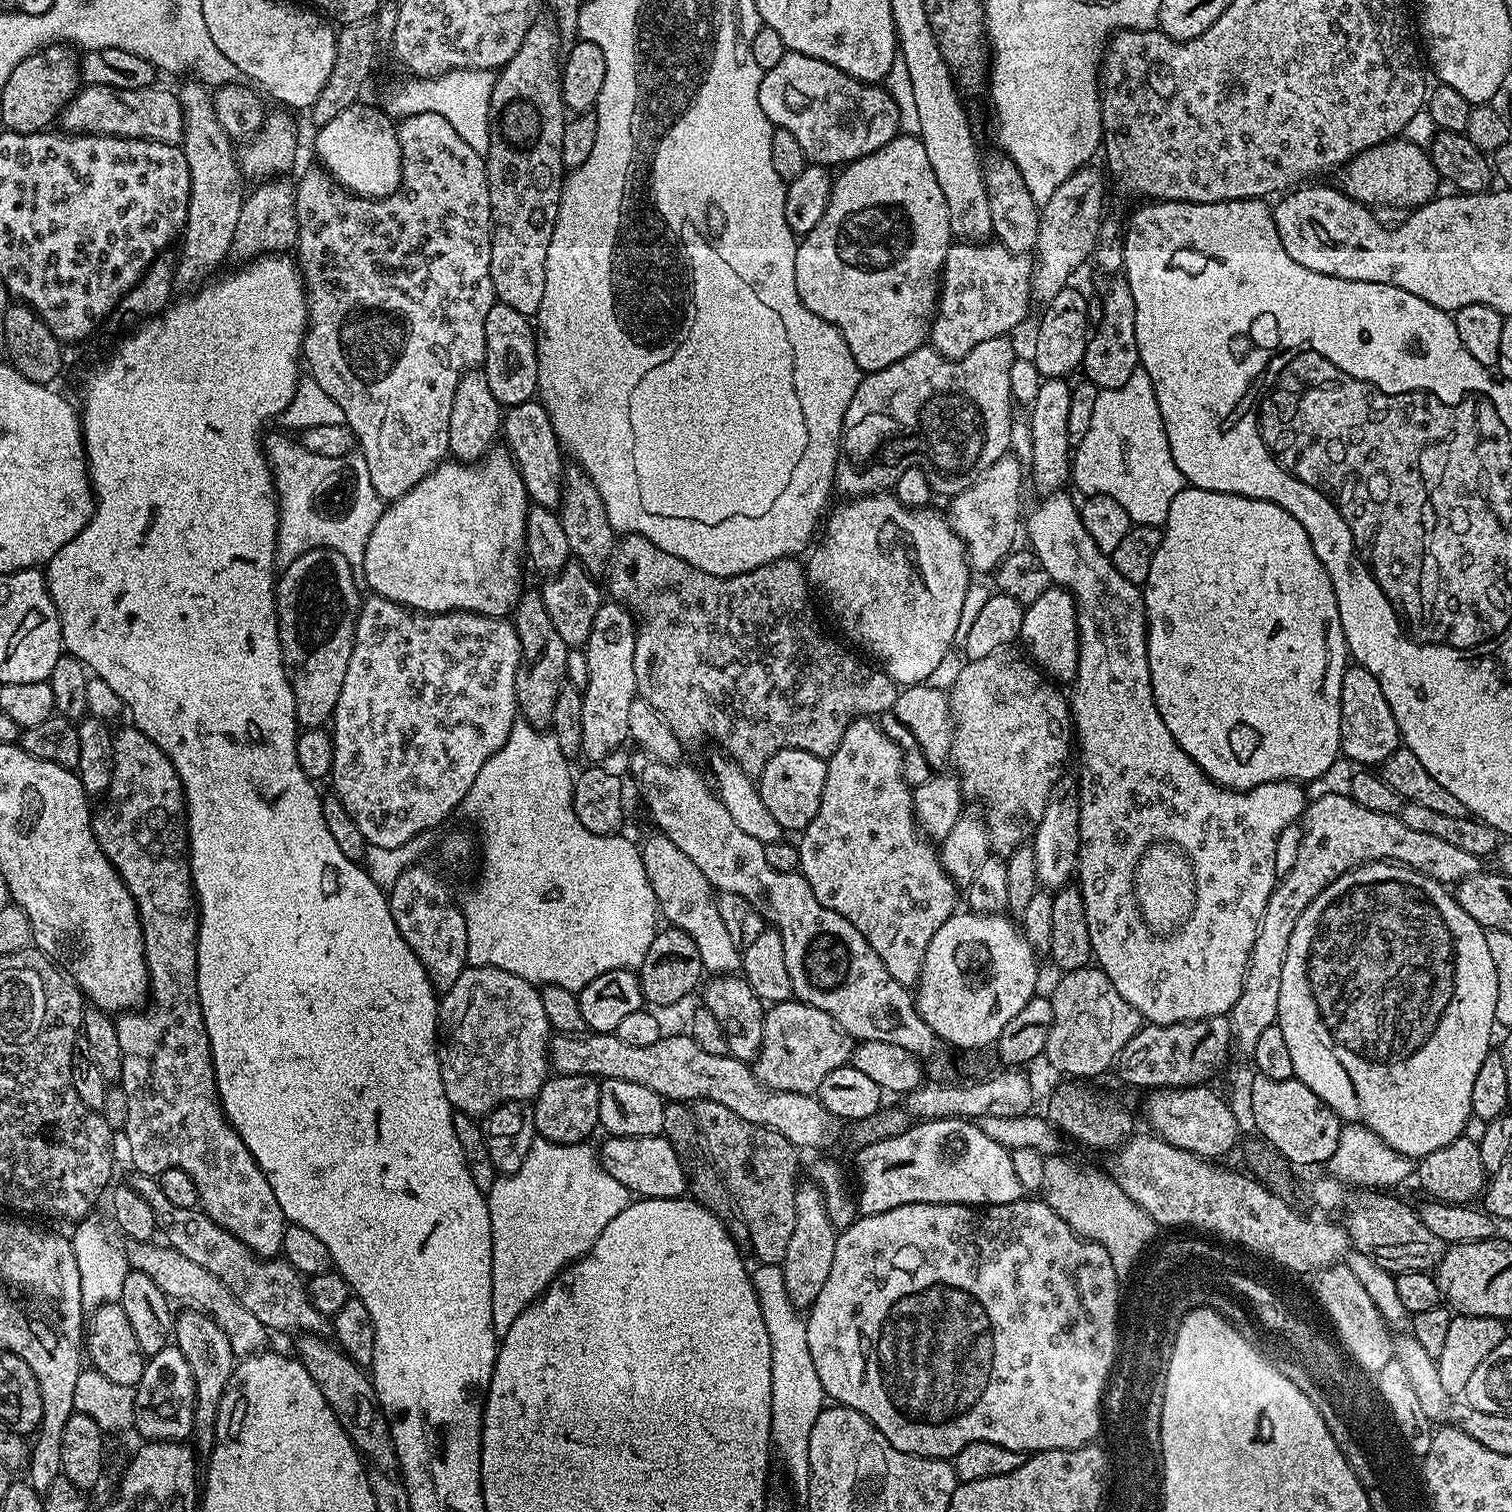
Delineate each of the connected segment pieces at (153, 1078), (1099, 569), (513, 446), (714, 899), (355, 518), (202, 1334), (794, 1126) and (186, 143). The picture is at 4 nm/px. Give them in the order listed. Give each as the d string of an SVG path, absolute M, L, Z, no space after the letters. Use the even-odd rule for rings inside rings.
M127 726L121 732L117 731L112 737L114 742L114 766L112 767L112 781L108 787L106 795L103 797L100 812L95 813L94 827L96 829L96 841L100 843L100 849L106 854L106 858L116 867L116 872L124 880L124 884L130 890L130 894L136 903L136 909L140 915L140 926L142 932L142 942L144 943L144 957L148 967L148 990L150 999L143 1010L128 1010L115 1017L116 1029L118 1030L118 1046L122 1046L124 1061L122 1062L122 1074L118 1081L119 1087L123 1088L126 1094L127 1117L126 1126L122 1130L122 1136L128 1139L128 1152L132 1155L132 1168L138 1172L149 1174L159 1174L177 1168L186 1170L190 1178L194 1178L194 1186L198 1190L200 1199L199 1207L210 1219L220 1228L226 1229L231 1236L238 1238L246 1247L261 1258L276 1258L281 1255L280 1247L284 1237L286 1221L282 1214L282 1206L278 1206L278 1198L274 1198L274 1190L270 1190L270 1182L266 1182L266 1174L258 1166L254 1154L242 1142L242 1138L237 1134L229 1120L224 1116L224 1111L220 1105L220 1095L216 1089L216 1075L212 1065L212 1047L210 1038L206 1030L206 1022L202 1018L202 1006L198 998L198 950L196 949L196 939L200 929L199 915L194 911L196 908L196 894L192 891L192 874L188 871L188 826L186 823L186 809L184 807L184 791L180 785L178 774L166 758L164 751L146 734L142 734L134 726Z
M1061 490L1054 492L1043 497L1044 501L1033 510L1032 513L1027 513L1026 516L1026 532L1028 528L1028 540L1030 545L1030 551L1036 555L1036 560L1046 570L1046 574L1050 574L1053 585L1059 586L1063 589L1067 589L1072 593L1073 602L1076 604L1077 612L1077 630L1080 634L1080 664L1077 666L1077 674L1074 681L1074 687L1076 687L1076 693L1070 696L1070 707L1072 709L1072 718L1074 721L1074 736L1078 741L1078 748L1080 744L1080 756L1084 759L1084 764L1088 767L1088 772L1092 775L1092 780L1096 784L1084 784L1079 785L1080 789L1080 856L1077 864L1077 877L1078 887L1083 894L1083 904L1086 906L1086 924L1090 926L1090 942L1092 943L1092 954L1095 963L1106 974L1106 978L1110 978L1110 982L1114 982L1114 990L1118 990L1118 994L1122 994L1122 998L1126 998L1126 1002L1130 1002L1130 1006L1134 1006L1141 1014L1141 1017L1147 1023L1150 1024L1181 1024L1187 1020L1204 1020L1208 1016L1223 1016L1231 1013L1234 1002L1238 1002L1238 994L1242 994L1244 989L1244 975L1248 972L1248 963L1252 957L1252 951L1254 950L1254 938L1258 934L1258 926L1260 925L1260 919L1262 914L1266 910L1266 902L1270 898L1273 888L1278 883L1278 871L1276 872L1276 862L1278 862L1278 852L1246 852L1246 822L1252 820L1252 814L1254 808L1256 808L1256 798L1260 798L1260 792L1297 792L1301 785L1294 780L1279 780L1278 782L1266 782L1265 784L1259 784L1253 788L1245 788L1243 790L1237 790L1234 788L1221 788L1219 784L1216 784L1206 773L1201 770L1194 761L1186 754L1186 750L1182 750L1182 746L1178 746L1178 742L1174 742L1174 734L1170 734L1170 730L1166 730L1166 722L1162 722L1162 714L1158 714L1158 706L1154 702L1154 694L1152 693L1152 683L1150 682L1150 670L1148 669L1148 612L1144 608L1144 594L1143 591L1137 585L1130 583L1126 578L1122 578L1122 574L1118 574L1118 570L1112 564L1112 557L1107 552L1098 550L1098 546L1094 546L1094 538L1090 538L1090 534L1086 534L1086 526L1082 526L1082 518L1080 517L1080 510L1077 501L1072 501L1067 496L1067 491ZM1161 842L1167 842L1169 845L1173 845L1180 849L1185 856L1187 856L1189 863L1192 864L1193 878L1196 880L1196 904L1193 906L1192 912L1184 923L1176 928L1171 934L1157 934L1151 928L1148 927L1147 922L1143 918L1143 914L1140 912L1140 908L1134 895L1134 876L1139 864L1139 860L1149 847Z
M533 398L521 404L511 405L503 413L502 440L522 474L529 501L541 508L559 509L566 458L562 453L560 439L556 437L550 414L539 399Z
M659 830L653 831L653 833L653 836L645 838L644 844L642 840L639 850L642 854L646 878L650 878L650 886L656 895L659 915L663 919L665 916L671 927L681 928L686 934L690 934L690 938L694 938L694 946L698 946L698 954L709 973L735 973L741 967L742 952L730 938L729 932L726 931L726 922L722 922L722 914L718 910L718 896L712 884L706 878L706 874L702 874L702 870L698 870L698 866L694 866L694 862L690 862L690 858L686 854L682 854L682 850L678 850L678 846L674 846L674 842L670 842L670 838L666 838Z
M280 466L270 467L272 481L276 483L276 494L280 501L280 525L276 535L277 557L281 561L287 562L315 548L336 548L338 554L342 554L350 562L353 572L363 573L366 542L382 511L382 501L370 480L370 470L360 468L360 492L352 492L352 496L356 496L356 502L355 507L352 508L351 516L348 516L347 520L340 520L340 523L335 524L313 516L312 508L309 508L312 492L306 486L296 486L294 482L290 484L290 480L286 482L284 478L282 478L282 482L278 482L278 468Z
M184 1310L179 1313L174 1324L174 1344L182 1350L182 1358L190 1365L190 1374L194 1374L194 1394L196 1395L196 1409L192 1423L191 1439L196 1440L194 1448L197 1453L211 1453L216 1445L216 1423L218 1410L222 1402L222 1394L232 1377L232 1370L238 1363L238 1357L230 1350L230 1342L226 1334L207 1315L195 1310Z
M611 1032L556 1034L548 1045L548 1059L553 1073L561 1076L595 1076L600 1080L638 1082L646 1090L663 1096L668 1102L722 1102L738 1118L782 1134L797 1149L828 1148L836 1140L841 1125L822 1106L815 1095L775 1092L756 1077L745 1061L733 1056L710 1054L692 1040L691 1035L661 1035L654 1046L629 1046Z
M189 79L189 84L178 88L182 114L184 115L184 138L182 147L186 166L190 170L190 198L188 220L184 224L182 241L184 249L175 261L175 287L191 289L207 281L218 264L229 259L234 242L234 229L238 226L238 214L246 195L245 177L234 151L232 137L218 126L214 114L212 92L199 80Z

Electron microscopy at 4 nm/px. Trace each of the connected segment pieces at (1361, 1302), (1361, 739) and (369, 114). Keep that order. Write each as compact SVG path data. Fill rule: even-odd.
M1344 1262L1333 1264L1331 1268L1322 1268L1315 1273L1316 1290L1315 1298L1323 1298L1329 1312L1336 1317L1336 1324L1339 1324L1340 1333L1343 1333L1344 1340L1359 1357L1360 1363L1368 1368L1382 1368L1386 1362L1394 1359L1394 1338L1390 1333L1388 1324L1378 1310L1378 1306L1370 1300L1366 1289L1355 1278L1353 1271L1349 1270Z
M1349 666L1342 678L1342 702L1340 703L1340 751L1356 766L1383 765L1390 754L1401 747L1400 731L1394 722L1390 702L1378 686L1378 678L1370 670ZM1376 764L1376 765L1372 765Z
M365 102L352 104L338 118L330 118L330 122L319 125L316 136L316 156L321 160L323 171L332 177L341 188L349 192L369 198L390 196L400 186L402 178L402 150L396 134L397 125L387 111L379 112Z

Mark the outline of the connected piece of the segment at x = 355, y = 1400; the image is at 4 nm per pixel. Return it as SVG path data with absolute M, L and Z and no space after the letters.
M304 1334L299 1337L296 1344L295 1355L301 1364L304 1365L306 1374L314 1378L314 1386L322 1390L322 1398L334 1410L338 1422L348 1432L352 1439L352 1445L356 1447L361 1457L373 1469L392 1470L397 1467L396 1451L392 1441L392 1431L388 1425L388 1417L385 1416L382 1406L376 1397L376 1391L372 1388L369 1373L359 1364L344 1355L339 1347L336 1347L330 1340L323 1340L325 1337L320 1334Z

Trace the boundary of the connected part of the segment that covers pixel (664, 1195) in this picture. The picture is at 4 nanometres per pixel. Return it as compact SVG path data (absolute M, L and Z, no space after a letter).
M663 1134L658 1136L608 1136L604 1145L599 1145L600 1165L610 1174L610 1178L618 1178L622 1186L630 1194L640 1198L657 1200L674 1200L688 1192L688 1179L682 1170L682 1162L678 1154L674 1154L674 1146Z

